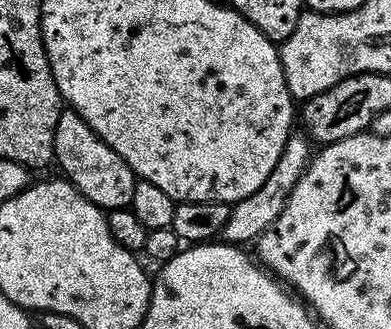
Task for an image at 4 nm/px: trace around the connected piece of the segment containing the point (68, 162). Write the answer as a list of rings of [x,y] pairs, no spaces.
[[[61,110],[58,129],[54,129],[52,158],[55,166],[60,166],[59,174],[101,211],[111,213],[130,207],[130,197],[134,195],[137,181],[135,173],[122,157],[118,157],[118,153],[114,153],[114,149],[110,149],[110,145],[106,145],[106,141],[102,141],[102,137],[98,137],[98,133],[94,133],[94,129],[90,129],[90,125],[86,125],[86,121],[82,121],[77,111]]]

